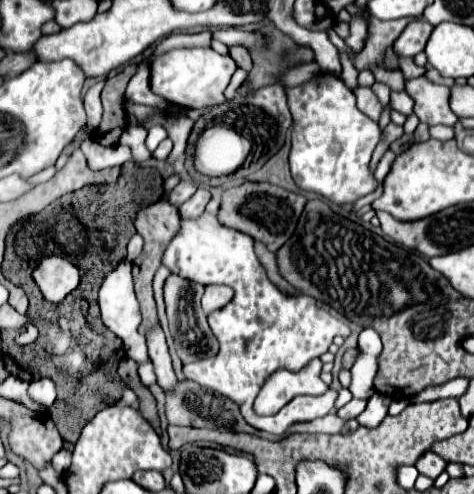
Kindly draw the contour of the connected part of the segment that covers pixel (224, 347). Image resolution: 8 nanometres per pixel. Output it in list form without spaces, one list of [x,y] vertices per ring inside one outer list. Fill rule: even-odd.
[[[204,211],[194,223],[182,225],[180,233],[170,241],[162,263],[172,273],[178,273],[190,281],[203,285],[218,283],[234,289],[232,301],[220,311],[208,315],[210,329],[220,341],[220,353],[212,359],[184,365],[184,373],[190,381],[196,381],[198,385],[232,399],[238,403],[246,423],[250,423],[254,429],[274,435],[284,435],[290,425],[324,417],[334,409],[338,395],[326,393],[320,397],[298,395],[272,417],[262,417],[254,411],[254,399],[258,397],[270,373],[280,367],[300,371],[314,357],[320,357],[324,351],[328,351],[336,335],[348,337],[350,327],[332,317],[328,311],[320,309],[316,299],[308,295],[282,295],[266,277],[266,271],[254,253],[252,237],[220,225],[216,215]]]

